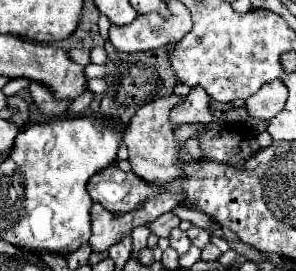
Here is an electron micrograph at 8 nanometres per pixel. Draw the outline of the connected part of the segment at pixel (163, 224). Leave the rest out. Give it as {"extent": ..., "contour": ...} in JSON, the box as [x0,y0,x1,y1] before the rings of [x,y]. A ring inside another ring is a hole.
{"extent":[149,212,181,238],"contour":[[[167,212],[167,214],[163,214],[161,218],[157,218],[155,222],[151,222],[149,230],[151,230],[151,234],[155,234],[157,238],[167,238],[169,232],[171,232],[171,228],[177,228],[179,222],[181,222],[181,220],[179,220],[175,214]]]}

